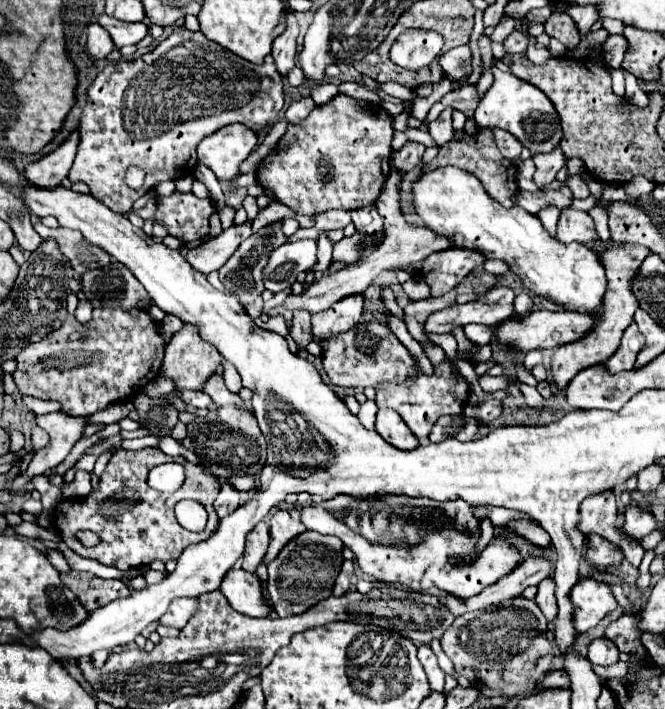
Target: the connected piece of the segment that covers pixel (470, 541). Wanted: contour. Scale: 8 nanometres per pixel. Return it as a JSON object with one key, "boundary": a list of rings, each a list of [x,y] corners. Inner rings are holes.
{"boundary":[[[329,502],[321,504],[307,504],[301,508],[301,522],[319,534],[335,534],[341,538],[341,542],[353,550],[361,570],[371,578],[379,582],[389,582],[389,584],[401,584],[413,590],[429,590],[429,588],[439,588],[455,594],[457,598],[471,598],[479,594],[483,588],[495,584],[499,578],[511,574],[519,562],[521,562],[521,552],[505,538],[493,538],[489,548],[479,552],[479,558],[475,560],[475,542],[479,536],[465,534],[461,530],[441,530],[435,534],[429,534],[413,548],[385,546],[382,544],[371,544],[365,540],[361,534],[353,532],[343,520],[337,516],[325,516],[333,514],[329,512]],[[341,528],[341,534],[339,534]],[[351,530],[351,534],[349,534]]]}

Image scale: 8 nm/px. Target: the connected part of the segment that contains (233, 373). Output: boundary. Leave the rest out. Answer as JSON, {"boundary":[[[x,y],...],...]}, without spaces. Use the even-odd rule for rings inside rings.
{"boundary":[[[223,360],[223,378],[225,378],[225,384],[231,392],[239,392],[243,388],[241,376],[237,374],[237,370],[227,360]]]}

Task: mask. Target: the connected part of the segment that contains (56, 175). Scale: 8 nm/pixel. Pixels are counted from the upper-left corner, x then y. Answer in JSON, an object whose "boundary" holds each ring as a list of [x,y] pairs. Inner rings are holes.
{"boundary":[[[75,130],[59,148],[55,148],[51,154],[43,156],[37,162],[27,164],[25,178],[27,182],[41,186],[41,188],[55,188],[63,182],[63,178],[69,174],[69,168],[73,164],[75,152],[79,144],[79,130]]]}

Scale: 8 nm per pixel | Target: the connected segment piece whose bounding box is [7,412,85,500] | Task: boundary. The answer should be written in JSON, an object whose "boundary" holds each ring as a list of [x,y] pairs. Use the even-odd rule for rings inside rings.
{"boundary":[[[49,412],[43,416],[37,416],[37,424],[49,432],[51,440],[49,444],[39,450],[33,460],[29,462],[27,470],[21,472],[17,478],[7,480],[7,490],[13,494],[13,500],[25,494],[25,486],[31,484],[33,476],[45,474],[47,470],[55,468],[65,460],[65,456],[71,452],[73,444],[81,438],[83,432],[83,418],[71,418],[63,412]]]}

